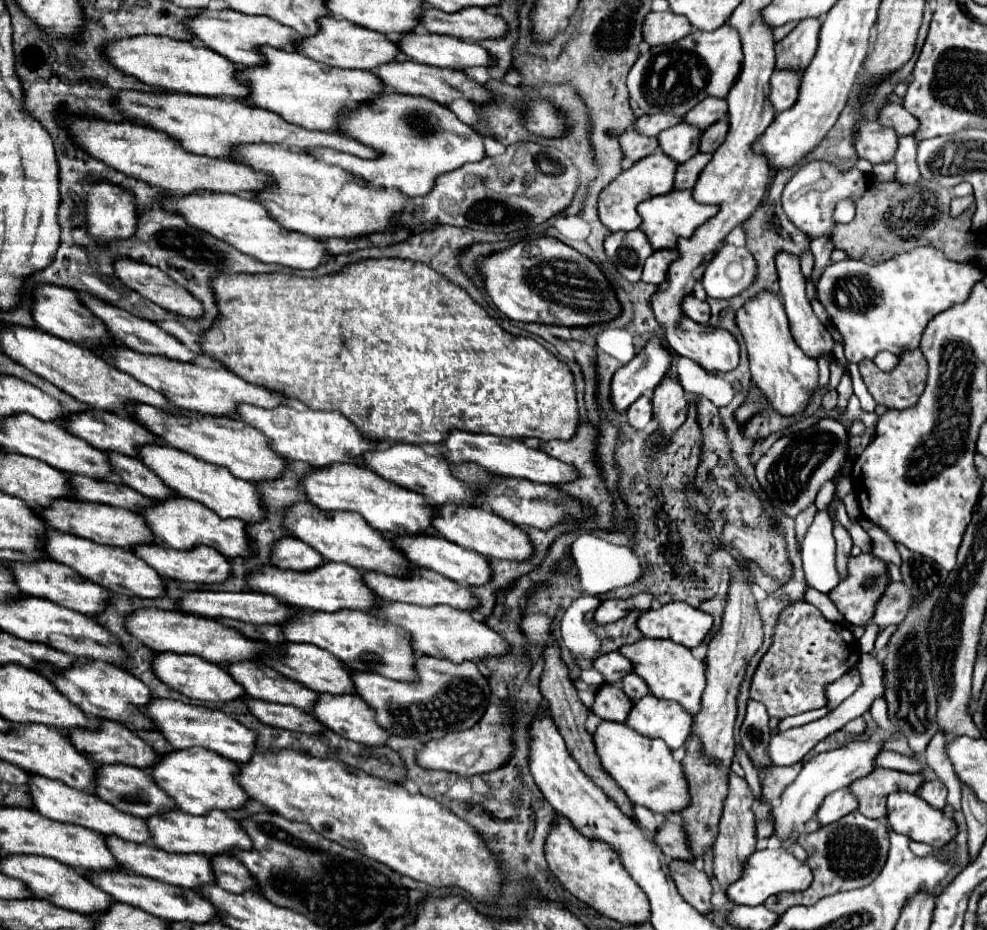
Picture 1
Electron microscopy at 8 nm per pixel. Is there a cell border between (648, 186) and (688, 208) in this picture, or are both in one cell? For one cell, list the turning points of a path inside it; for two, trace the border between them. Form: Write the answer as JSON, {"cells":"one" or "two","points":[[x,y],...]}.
{"cells":"two","points":[[640,228],[642,218],[638,211],[639,204],[660,195],[670,194],[674,189]]}

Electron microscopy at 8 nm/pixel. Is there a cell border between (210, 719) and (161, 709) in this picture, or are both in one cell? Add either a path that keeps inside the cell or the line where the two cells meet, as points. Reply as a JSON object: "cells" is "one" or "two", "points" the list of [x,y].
{"cells":"one","points":[[186,711]]}

